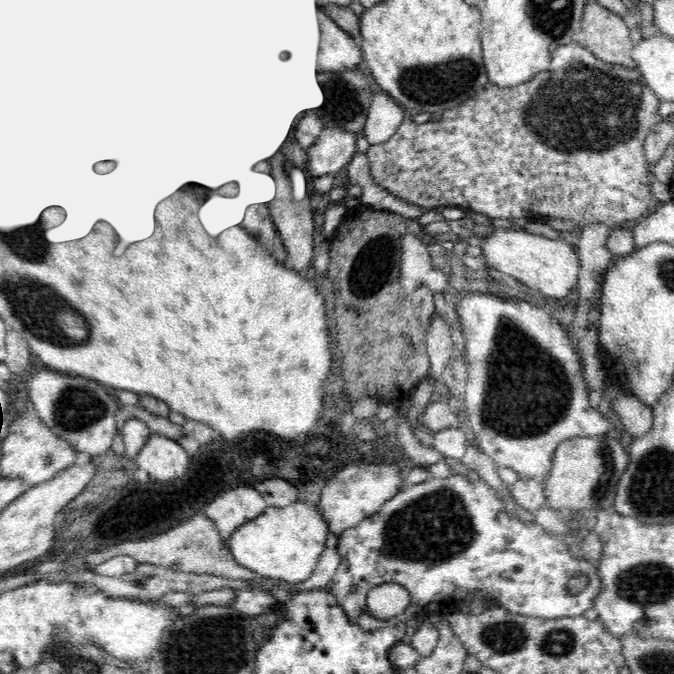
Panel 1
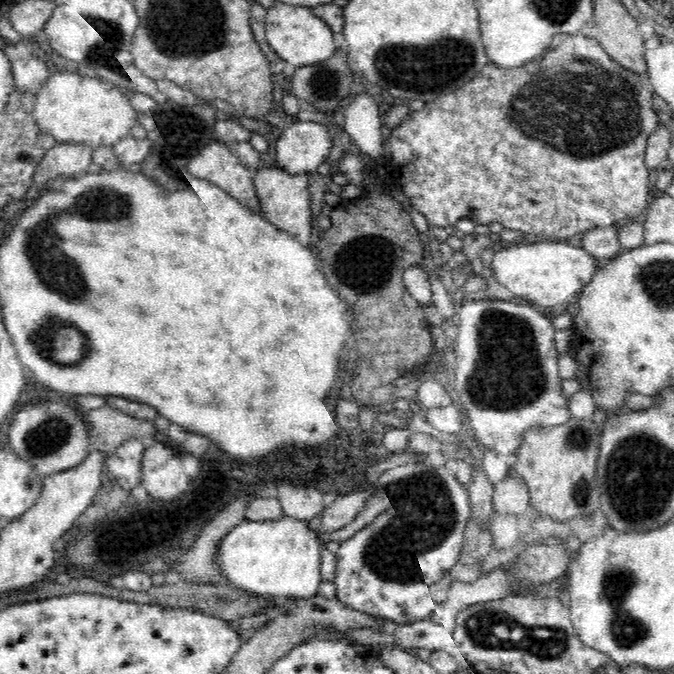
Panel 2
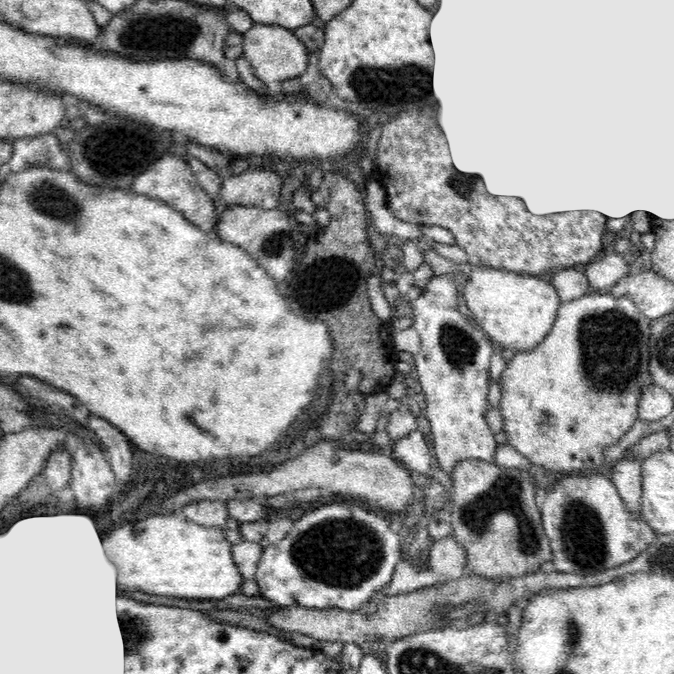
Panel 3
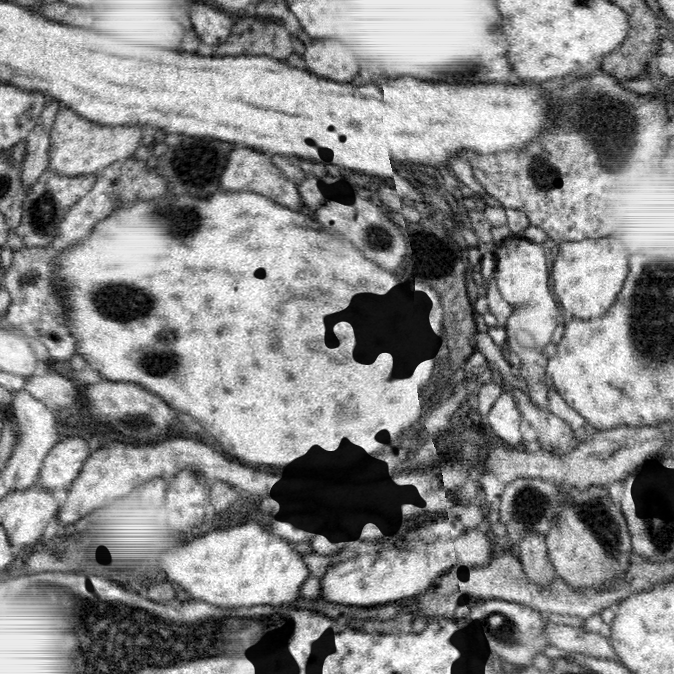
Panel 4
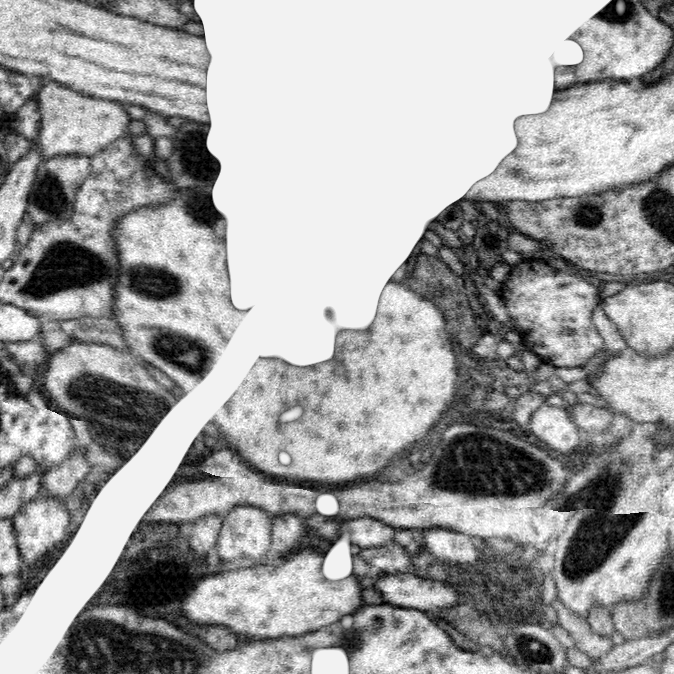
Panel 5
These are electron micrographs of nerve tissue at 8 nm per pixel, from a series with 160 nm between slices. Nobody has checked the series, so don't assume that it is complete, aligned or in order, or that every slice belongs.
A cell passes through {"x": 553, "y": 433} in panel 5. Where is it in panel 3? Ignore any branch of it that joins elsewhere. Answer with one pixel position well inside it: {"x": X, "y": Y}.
{"x": 412, "y": 453}

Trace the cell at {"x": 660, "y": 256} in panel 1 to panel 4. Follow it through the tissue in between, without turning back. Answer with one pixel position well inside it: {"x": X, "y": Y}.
{"x": 655, "y": 351}

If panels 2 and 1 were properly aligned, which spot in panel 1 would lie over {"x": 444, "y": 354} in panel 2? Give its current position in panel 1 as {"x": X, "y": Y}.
{"x": 457, "y": 365}

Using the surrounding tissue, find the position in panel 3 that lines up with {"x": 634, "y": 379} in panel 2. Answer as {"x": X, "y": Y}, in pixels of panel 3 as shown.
{"x": 574, "y": 428}

